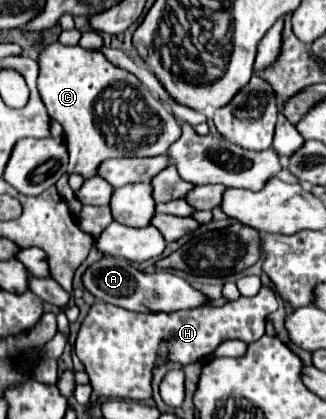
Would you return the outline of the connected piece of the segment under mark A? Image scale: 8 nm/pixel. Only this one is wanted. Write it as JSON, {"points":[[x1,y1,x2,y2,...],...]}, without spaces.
{"points":[[104,257,92,263,82,275,82,285,96,299,122,307,126,311,138,311,138,313,158,313,158,311,170,313,170,311,180,311,180,309,202,307,206,303,206,297,200,291,192,289,182,277,170,271,148,275,148,273,138,271,130,261,120,259,120,257]]}

